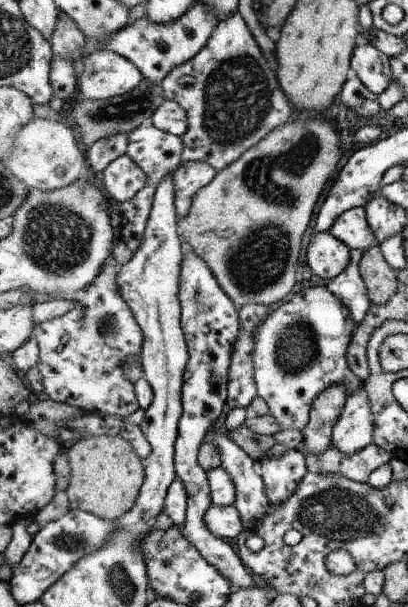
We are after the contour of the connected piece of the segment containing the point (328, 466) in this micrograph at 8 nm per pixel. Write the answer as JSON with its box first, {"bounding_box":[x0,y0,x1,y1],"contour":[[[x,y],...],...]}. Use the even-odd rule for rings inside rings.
{"bounding_box":[301,443,391,483],"contour":[[[332,443],[326,451],[314,454],[301,447],[307,472],[344,475],[354,482],[367,483],[371,474],[391,461],[391,456],[375,444],[348,456]]]}

